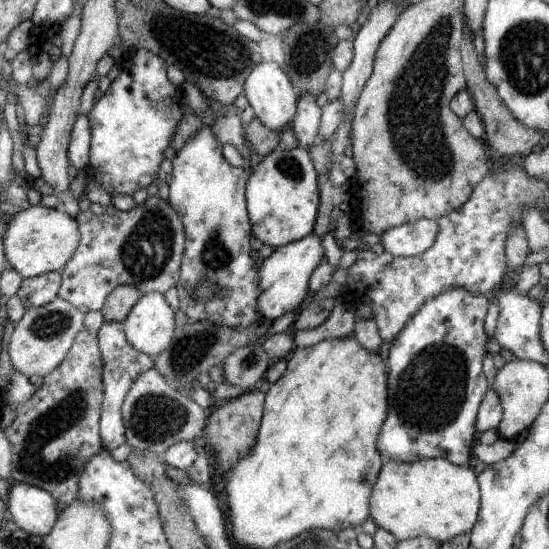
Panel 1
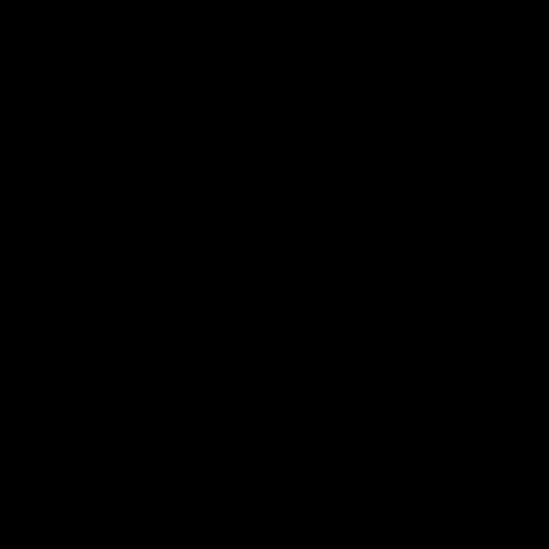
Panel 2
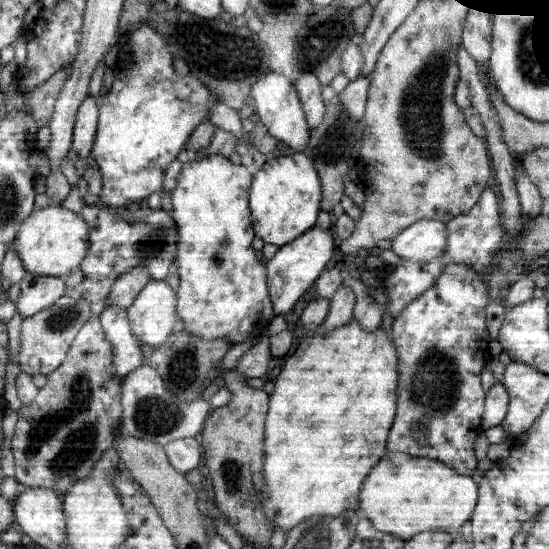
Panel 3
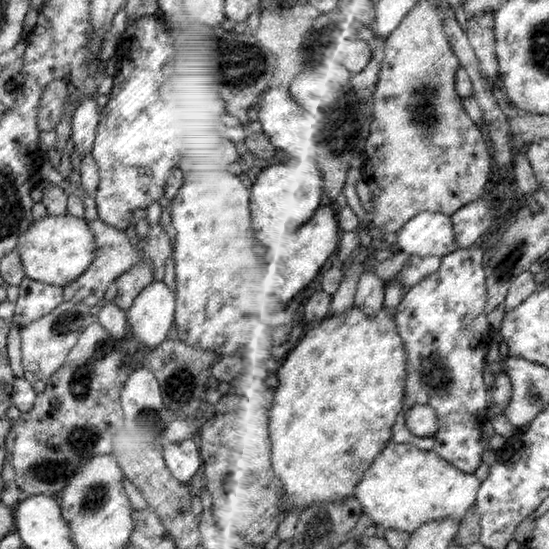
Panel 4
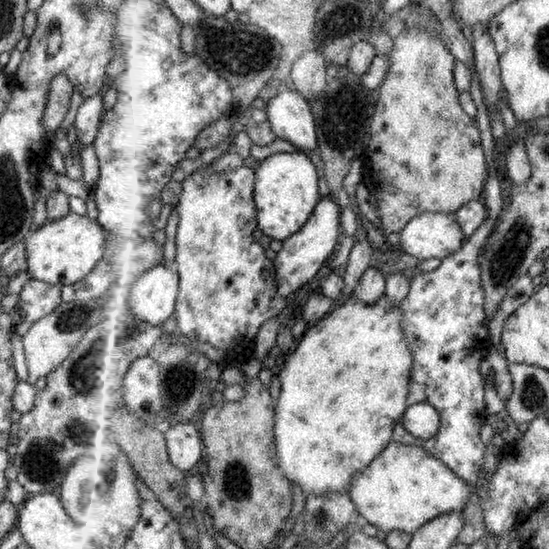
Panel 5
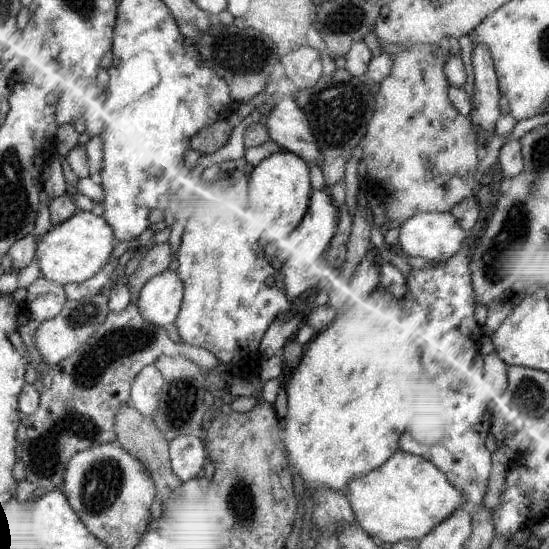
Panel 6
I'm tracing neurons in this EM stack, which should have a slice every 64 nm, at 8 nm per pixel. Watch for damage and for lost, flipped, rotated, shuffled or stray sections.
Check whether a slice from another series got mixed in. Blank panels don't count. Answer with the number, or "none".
none

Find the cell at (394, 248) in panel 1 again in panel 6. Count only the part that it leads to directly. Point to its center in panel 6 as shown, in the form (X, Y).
(437, 237)

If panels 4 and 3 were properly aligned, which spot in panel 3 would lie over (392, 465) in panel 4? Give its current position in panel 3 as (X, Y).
(390, 472)

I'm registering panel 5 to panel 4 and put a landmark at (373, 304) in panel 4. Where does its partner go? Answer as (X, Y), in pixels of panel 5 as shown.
(372, 306)

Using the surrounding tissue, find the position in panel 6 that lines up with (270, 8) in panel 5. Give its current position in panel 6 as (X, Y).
(264, 9)

